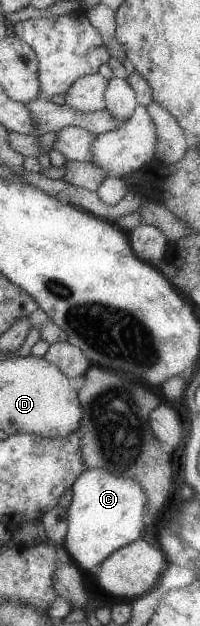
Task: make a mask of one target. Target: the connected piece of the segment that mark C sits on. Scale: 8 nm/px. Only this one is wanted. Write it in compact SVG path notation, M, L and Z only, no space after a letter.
M89 468L79 474L70 487L72 496L68 513L68 527L62 547L71 557L73 562L82 572L88 573L88 570L95 565L99 565L112 551L135 541L141 537L143 531L144 510L146 504L146 495L142 487L135 483L133 478L112 474L103 468Z

